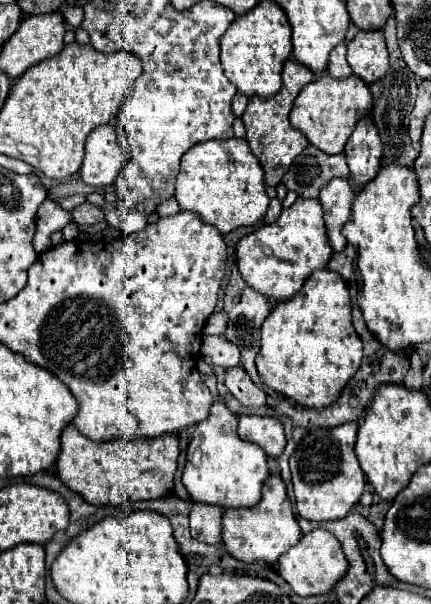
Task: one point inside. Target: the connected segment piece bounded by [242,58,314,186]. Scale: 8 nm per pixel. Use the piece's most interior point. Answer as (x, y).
(273, 141)

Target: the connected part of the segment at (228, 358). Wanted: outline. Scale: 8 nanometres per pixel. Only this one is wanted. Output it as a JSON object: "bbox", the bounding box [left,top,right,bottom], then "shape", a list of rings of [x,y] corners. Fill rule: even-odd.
{"bbox":[202,336,242,370],"shape":[[[206,336],[202,342],[202,356],[224,370],[234,368],[234,366],[242,366],[238,348],[232,342],[224,340],[222,336]]]}

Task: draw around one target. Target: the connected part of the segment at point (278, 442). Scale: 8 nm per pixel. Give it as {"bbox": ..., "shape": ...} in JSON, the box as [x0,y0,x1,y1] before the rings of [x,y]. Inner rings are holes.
{"bbox":[238,416,286,458],"shape":[[[240,416],[238,434],[242,440],[252,440],[260,448],[264,448],[270,458],[278,458],[286,448],[284,426],[276,418]]]}

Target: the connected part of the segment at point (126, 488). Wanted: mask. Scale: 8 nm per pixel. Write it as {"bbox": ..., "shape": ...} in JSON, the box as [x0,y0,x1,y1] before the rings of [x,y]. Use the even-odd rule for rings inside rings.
{"bbox":[56,424,178,506],"shape":[[[68,424],[60,434],[60,454],[56,470],[60,480],[86,502],[96,506],[114,506],[136,500],[162,498],[172,490],[178,468],[178,436],[162,434],[158,438],[92,442]]]}

